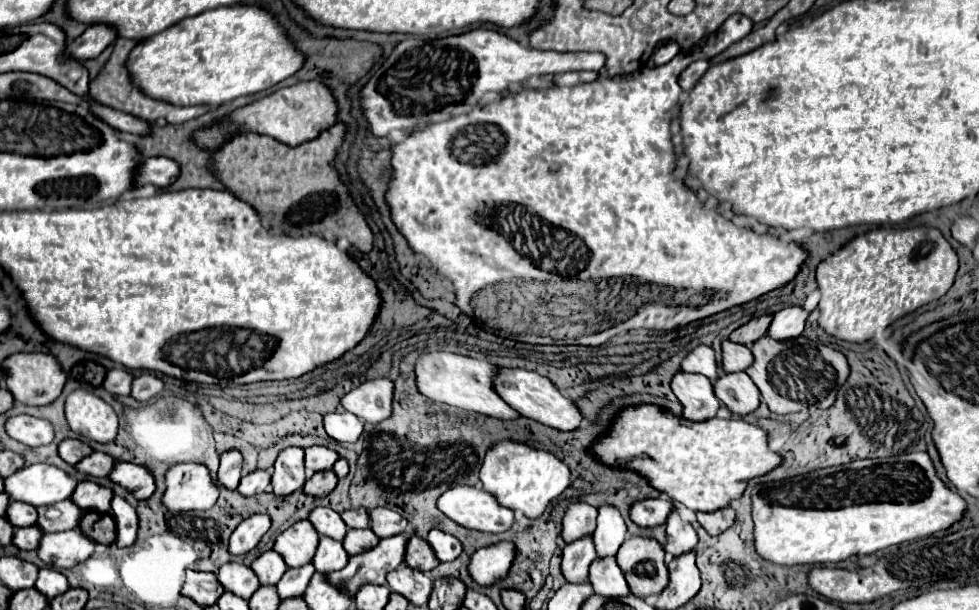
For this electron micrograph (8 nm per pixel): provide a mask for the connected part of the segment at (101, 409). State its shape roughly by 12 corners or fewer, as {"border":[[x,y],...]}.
{"border":[[90,389],[66,397],[74,433],[110,443],[118,433],[114,409]]}

